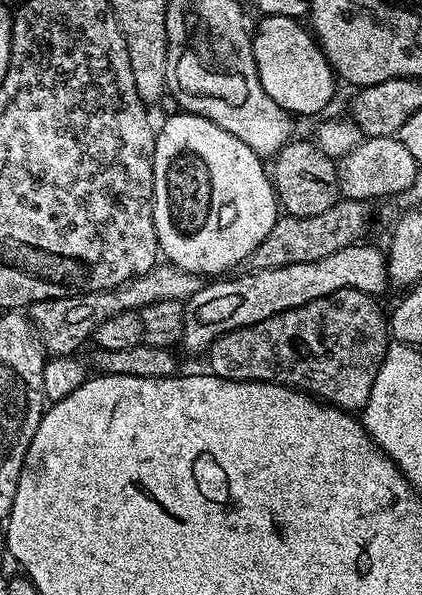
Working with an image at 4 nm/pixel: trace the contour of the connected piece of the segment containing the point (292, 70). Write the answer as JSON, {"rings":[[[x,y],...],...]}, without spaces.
{"rings":[[[268,16],[261,21],[263,24],[253,29],[254,60],[258,64],[262,83],[267,86],[278,84],[278,88],[286,96],[298,96],[298,108],[302,112],[314,112],[318,104],[326,104],[334,96],[334,84],[336,77],[330,67],[322,49],[318,47],[318,41],[305,27],[301,28],[297,19],[288,16]]]}

